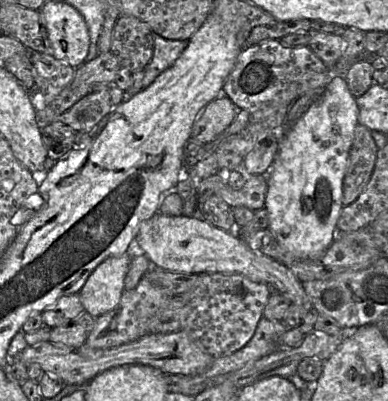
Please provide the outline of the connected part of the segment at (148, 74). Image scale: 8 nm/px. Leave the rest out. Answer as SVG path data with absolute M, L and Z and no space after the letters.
M154 33L154 52L149 64L145 67L143 89L150 86L166 69L171 67L187 47L186 40L170 40Z

